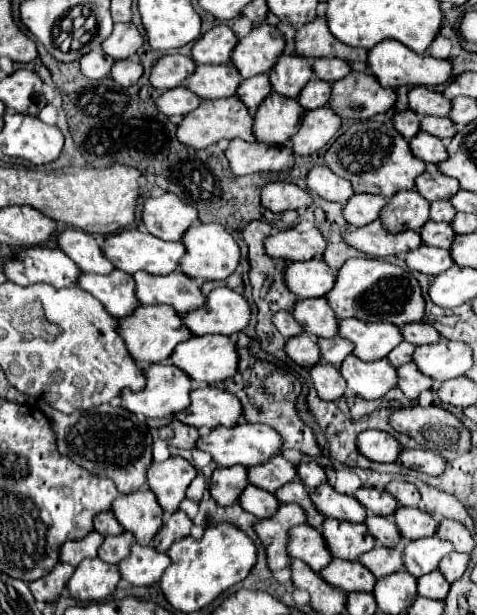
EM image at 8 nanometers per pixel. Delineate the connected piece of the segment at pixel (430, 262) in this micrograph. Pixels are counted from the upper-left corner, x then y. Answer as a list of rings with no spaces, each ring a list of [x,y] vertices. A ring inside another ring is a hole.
[[[420,245],[418,249],[414,249],[406,255],[406,263],[414,271],[420,271],[426,275],[438,275],[438,273],[444,273],[446,269],[450,269],[454,265],[454,259],[448,249]]]

